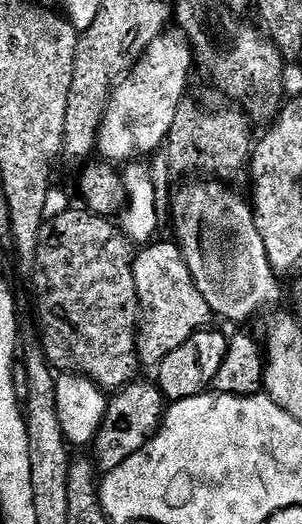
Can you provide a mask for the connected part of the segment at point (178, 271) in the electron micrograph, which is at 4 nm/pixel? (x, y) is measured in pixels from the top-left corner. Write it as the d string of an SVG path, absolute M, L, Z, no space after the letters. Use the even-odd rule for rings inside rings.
M157 243L146 246L145 251L137 259L138 290L145 296L147 309L151 311L147 335L139 345L142 364L149 367L160 366L167 356L185 344L194 333L208 326L212 311L207 305L202 291L193 281L193 274L186 263L185 255L180 246L173 243Z

